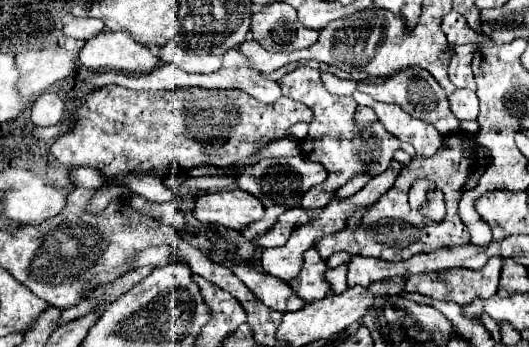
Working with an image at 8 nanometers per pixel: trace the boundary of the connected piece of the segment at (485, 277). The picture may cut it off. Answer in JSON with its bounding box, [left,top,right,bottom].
[403,256,503,306]

